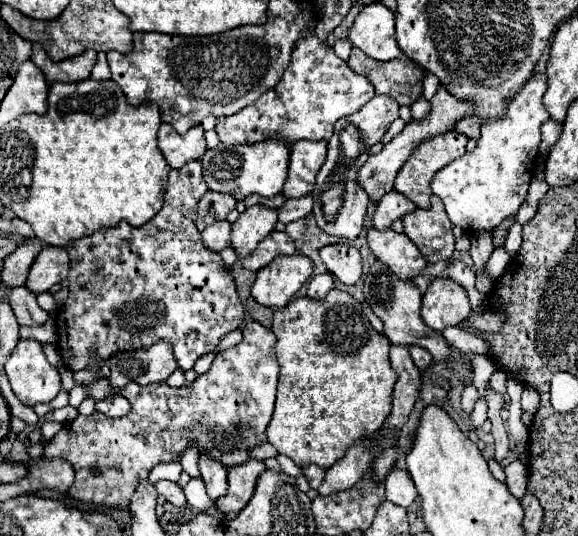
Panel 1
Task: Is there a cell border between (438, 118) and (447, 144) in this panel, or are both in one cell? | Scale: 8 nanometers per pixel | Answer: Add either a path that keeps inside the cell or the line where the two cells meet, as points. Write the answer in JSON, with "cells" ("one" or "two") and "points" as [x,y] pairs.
{"cells":"two","points":[[399,170],[411,157],[415,148],[418,148],[423,142],[431,138],[435,139],[435,136],[443,135],[445,132],[455,129]]}

